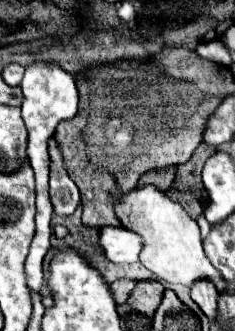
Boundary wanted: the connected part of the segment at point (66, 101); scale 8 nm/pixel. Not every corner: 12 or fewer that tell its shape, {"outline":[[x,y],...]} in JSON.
{"outline":[[58,62],[26,66],[22,118],[36,174],[36,236],[26,282],[40,292],[50,248],[48,142],[78,112],[76,78]]}

